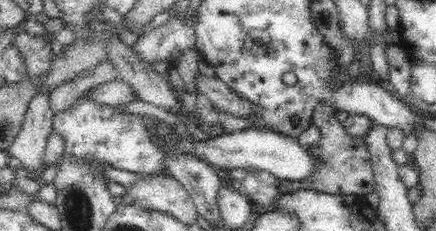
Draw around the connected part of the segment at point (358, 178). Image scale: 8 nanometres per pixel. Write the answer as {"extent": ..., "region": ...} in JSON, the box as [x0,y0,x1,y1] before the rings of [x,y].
{"extent":[279,105,376,198],"region":[[[319,105],[313,115],[314,124],[321,129],[321,143],[308,146],[308,148],[323,162],[323,165],[319,165],[319,169],[313,173],[313,177],[305,179],[305,181],[279,181],[279,192],[286,194],[301,189],[311,189],[331,195],[354,194],[358,198],[376,193],[375,176],[368,160],[364,138],[347,134],[345,126],[337,122],[335,114],[336,111],[332,107]]]}

